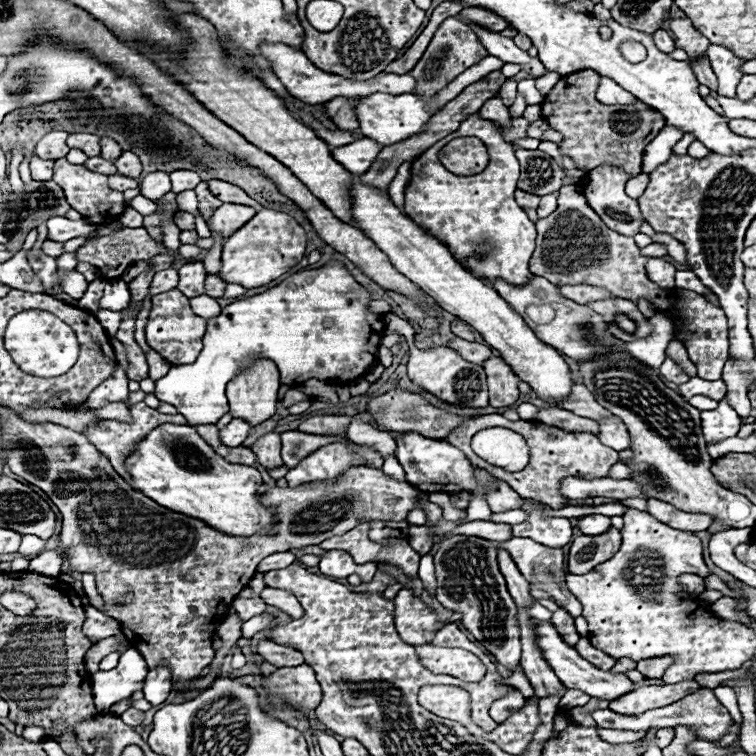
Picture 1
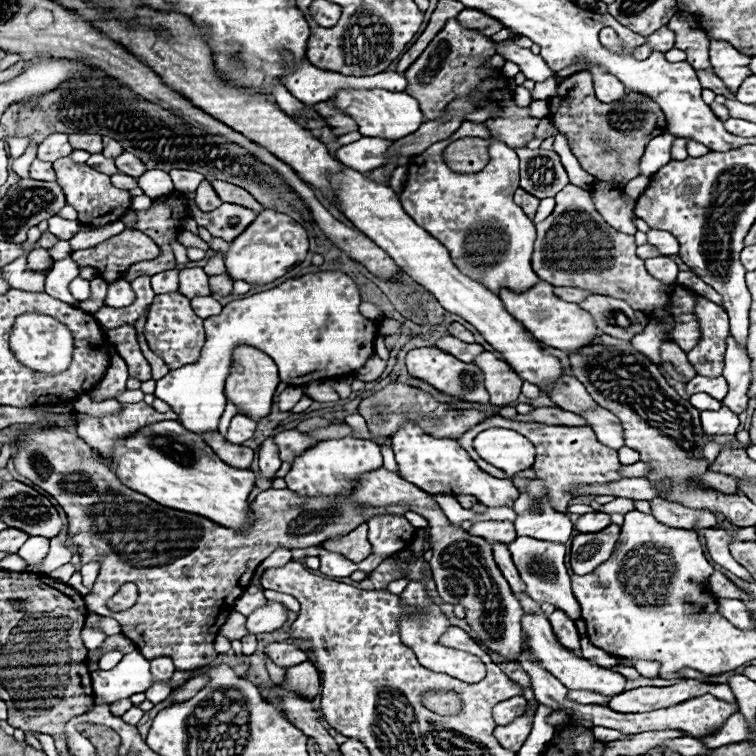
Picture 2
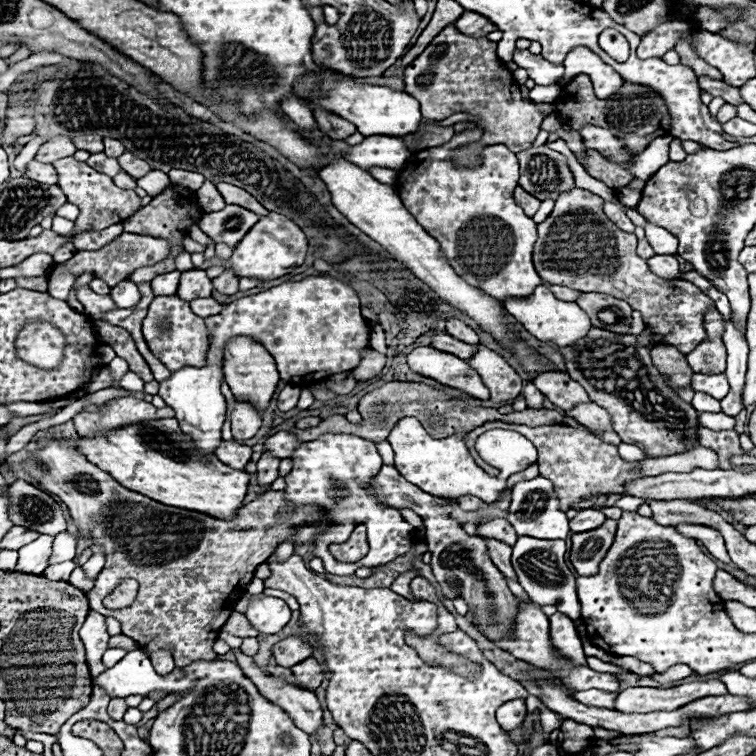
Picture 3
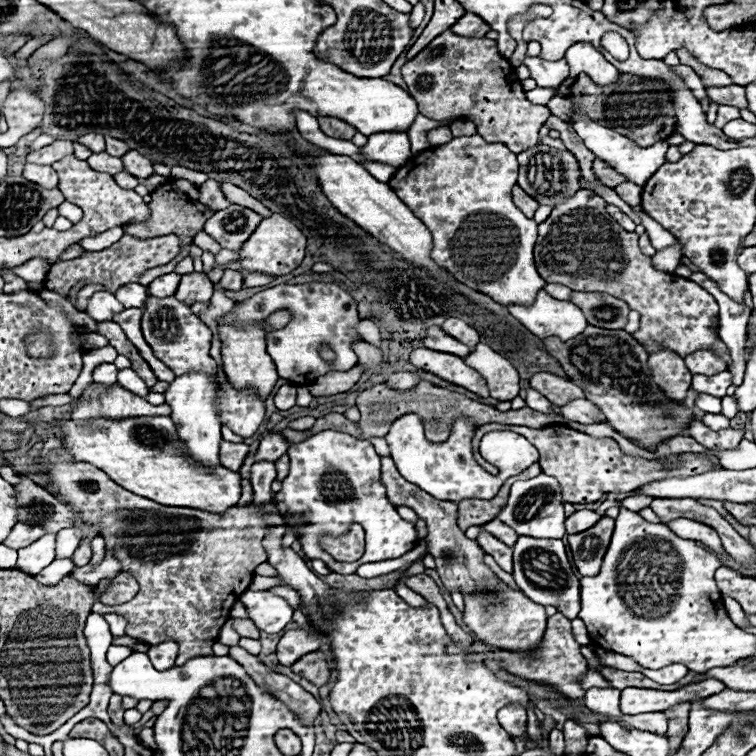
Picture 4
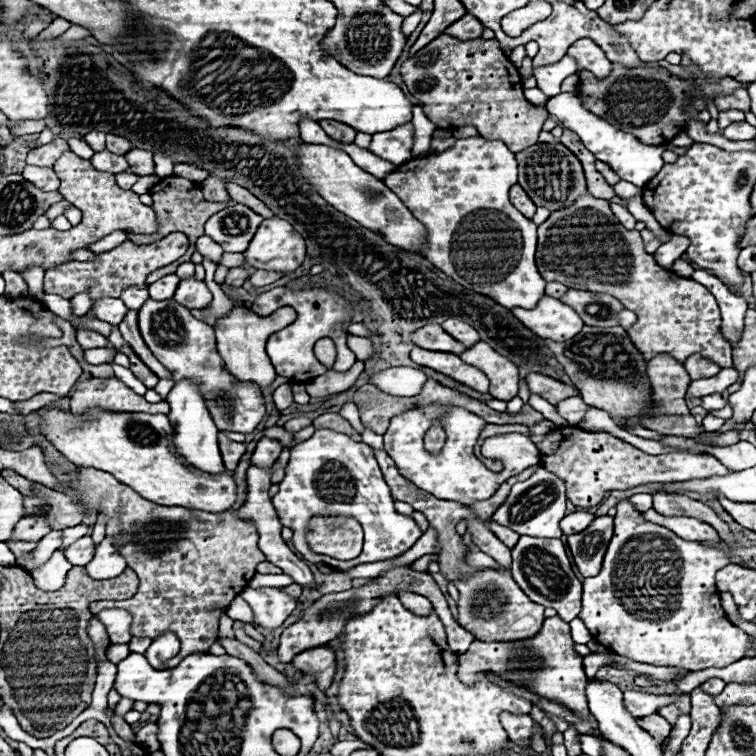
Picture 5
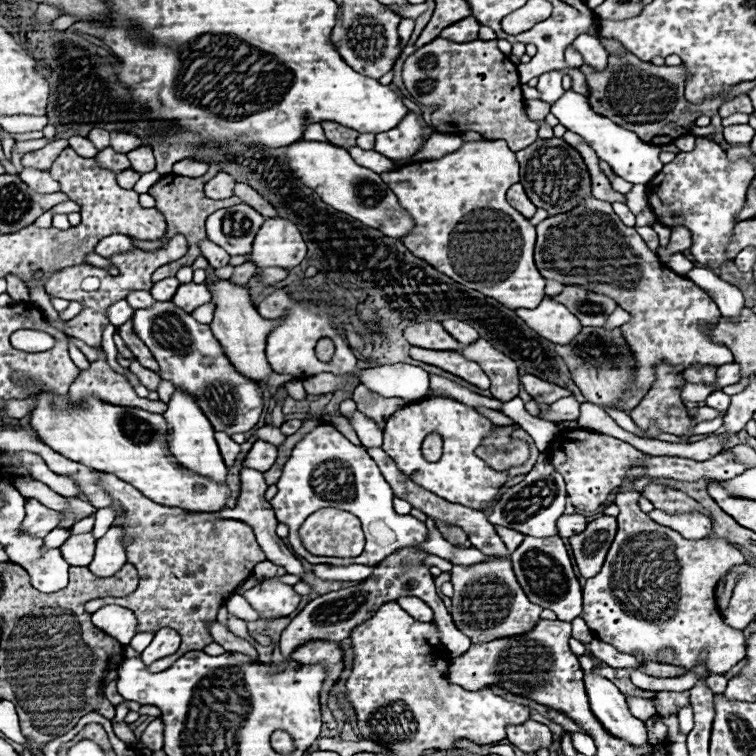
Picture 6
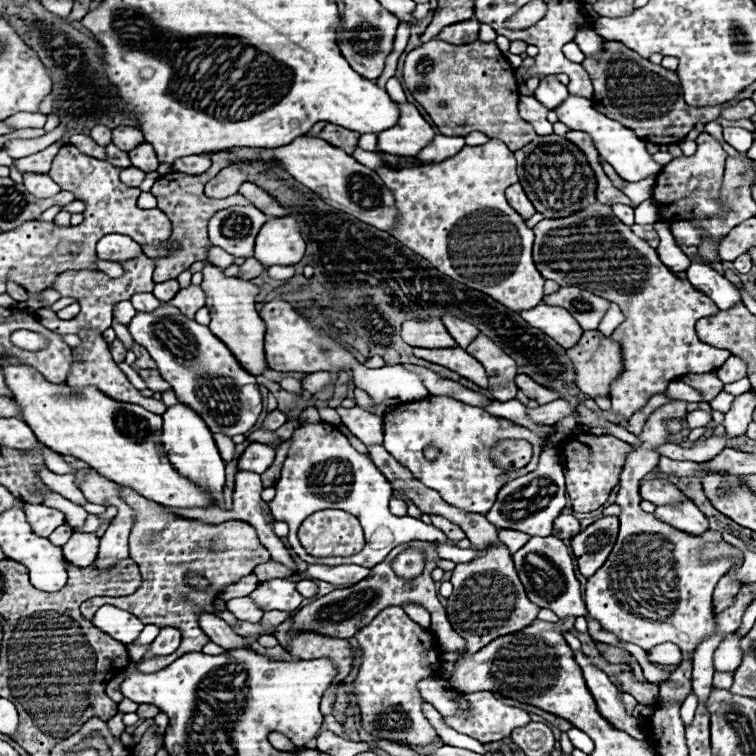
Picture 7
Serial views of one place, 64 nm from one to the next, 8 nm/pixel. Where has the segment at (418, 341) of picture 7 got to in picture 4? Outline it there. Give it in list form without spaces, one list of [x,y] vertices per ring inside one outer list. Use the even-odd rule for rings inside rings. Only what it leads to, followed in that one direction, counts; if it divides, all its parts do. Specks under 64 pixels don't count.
[[[432,326],[428,328],[426,336],[424,336],[424,346],[436,352],[448,352],[460,358],[466,358],[470,354],[470,348],[458,340],[454,340],[452,336],[446,336],[446,332],[442,332],[440,326]]]

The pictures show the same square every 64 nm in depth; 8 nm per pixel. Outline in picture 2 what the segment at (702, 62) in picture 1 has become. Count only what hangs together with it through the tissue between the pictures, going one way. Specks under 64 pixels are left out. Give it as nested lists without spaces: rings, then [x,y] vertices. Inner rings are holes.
[[[698,70],[698,80],[700,80],[702,88],[712,90],[714,94],[724,94],[726,98],[734,98],[734,94],[728,94],[728,92],[726,92],[722,80],[720,80],[716,74],[712,74],[712,72],[708,72],[708,70]]]

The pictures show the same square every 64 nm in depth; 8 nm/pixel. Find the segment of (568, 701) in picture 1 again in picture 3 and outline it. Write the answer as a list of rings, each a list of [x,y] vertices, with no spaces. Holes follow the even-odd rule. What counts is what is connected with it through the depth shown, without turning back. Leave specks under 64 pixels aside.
[[[582,690],[582,692],[572,694],[572,698],[576,698],[578,702],[586,706],[608,708],[608,710],[614,710],[614,696],[616,692],[602,692],[602,690]]]

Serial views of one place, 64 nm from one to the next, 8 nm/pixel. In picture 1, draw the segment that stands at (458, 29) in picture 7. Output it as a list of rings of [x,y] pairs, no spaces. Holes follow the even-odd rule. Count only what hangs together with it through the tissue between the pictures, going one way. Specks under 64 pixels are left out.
[[[464,8],[458,14],[458,18],[470,20],[472,24],[482,24],[484,28],[490,28],[492,32],[502,32],[504,28],[508,28],[508,22],[502,16],[498,16],[486,8]]]

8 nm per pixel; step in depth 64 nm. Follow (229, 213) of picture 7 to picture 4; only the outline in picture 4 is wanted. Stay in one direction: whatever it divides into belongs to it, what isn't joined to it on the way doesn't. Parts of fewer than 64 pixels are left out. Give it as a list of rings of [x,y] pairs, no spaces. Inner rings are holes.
[[[230,204],[224,210],[214,212],[206,222],[204,222],[204,232],[210,234],[222,248],[228,250],[238,250],[250,232],[260,224],[262,216],[256,212],[250,212],[244,206]]]

